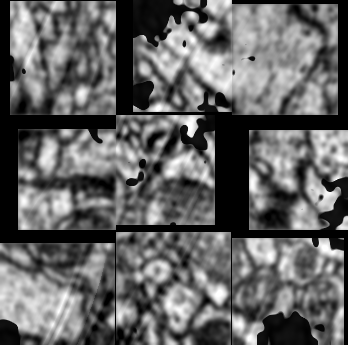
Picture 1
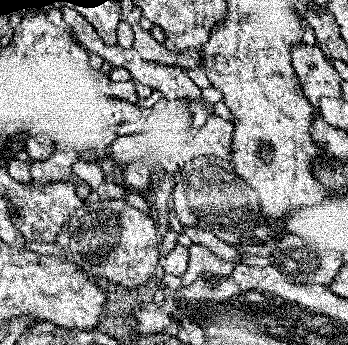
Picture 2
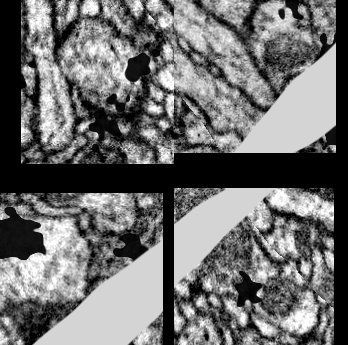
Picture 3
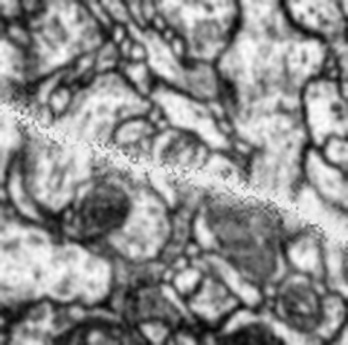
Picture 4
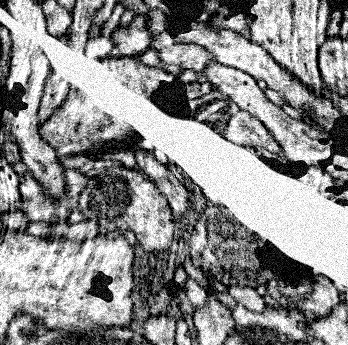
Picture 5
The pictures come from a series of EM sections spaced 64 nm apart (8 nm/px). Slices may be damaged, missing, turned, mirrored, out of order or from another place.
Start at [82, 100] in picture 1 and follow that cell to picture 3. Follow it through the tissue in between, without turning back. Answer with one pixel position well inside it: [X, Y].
[89, 7]

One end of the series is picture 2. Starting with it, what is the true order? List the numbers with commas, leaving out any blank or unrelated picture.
2, 4, 1, 5, 3

